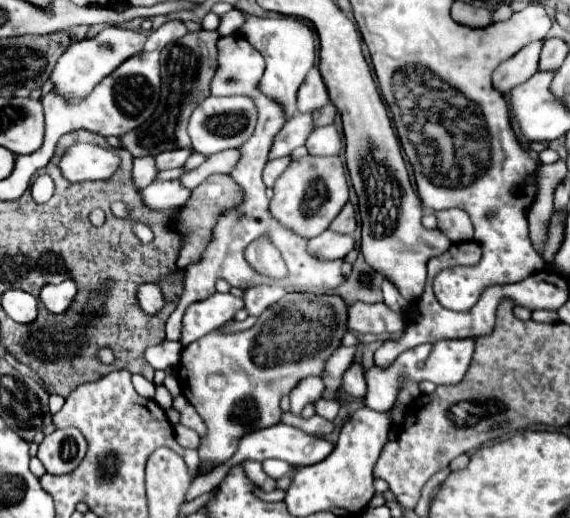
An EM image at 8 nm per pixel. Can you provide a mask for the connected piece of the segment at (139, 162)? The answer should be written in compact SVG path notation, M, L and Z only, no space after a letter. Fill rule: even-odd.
M147 155L147 157L135 157L133 163L133 179L137 183L137 187L145 187L151 185L157 177L157 165L155 165L155 157Z

